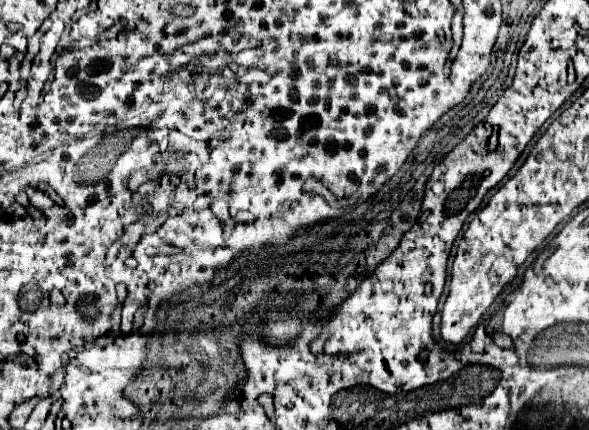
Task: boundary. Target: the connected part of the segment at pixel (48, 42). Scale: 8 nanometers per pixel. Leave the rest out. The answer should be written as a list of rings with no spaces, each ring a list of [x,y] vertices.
[[[59,17],[53,19],[51,29],[44,33],[40,40],[40,50],[39,54],[37,54],[37,60],[45,60],[45,58],[49,58],[49,54],[56,52],[64,28],[65,24],[63,20]]]

